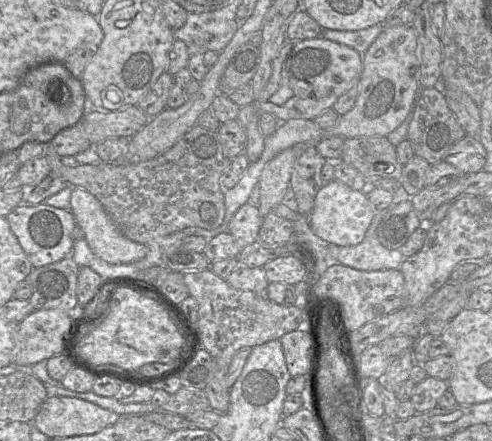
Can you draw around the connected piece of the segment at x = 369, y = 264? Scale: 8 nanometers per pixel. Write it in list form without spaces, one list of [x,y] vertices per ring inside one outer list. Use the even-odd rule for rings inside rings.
[[[364,237],[363,241],[354,246],[338,246],[328,244],[328,253],[339,264],[362,271],[378,271],[387,269],[399,269],[407,257],[403,257],[398,249],[384,247],[375,237]]]

